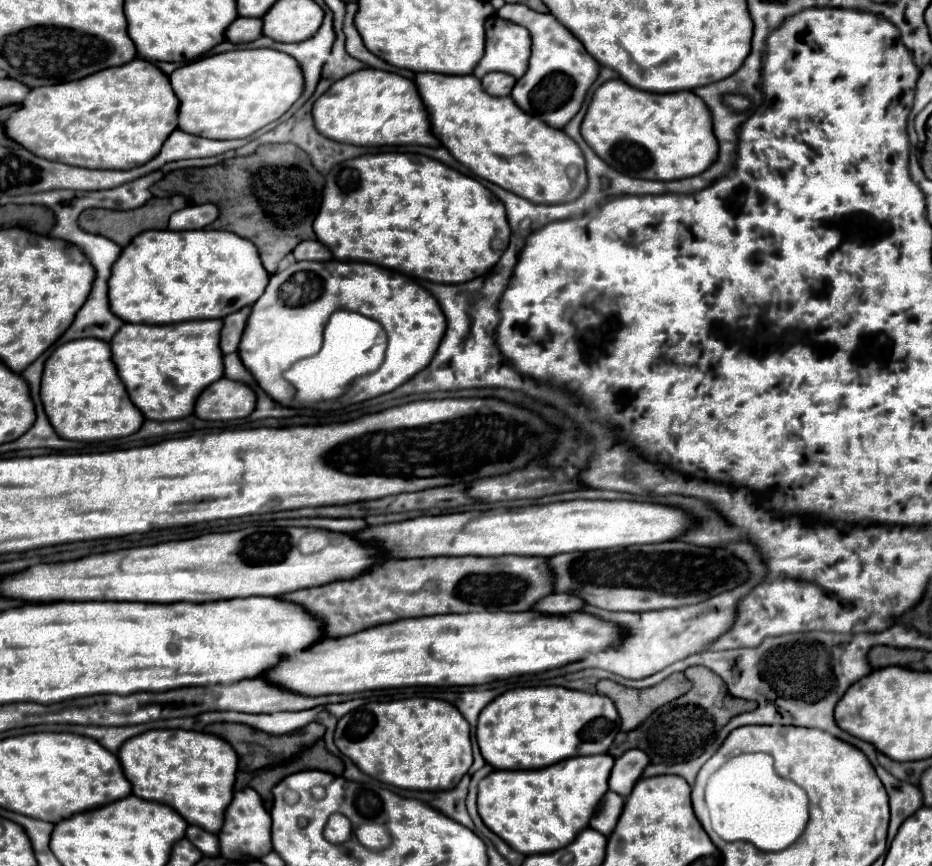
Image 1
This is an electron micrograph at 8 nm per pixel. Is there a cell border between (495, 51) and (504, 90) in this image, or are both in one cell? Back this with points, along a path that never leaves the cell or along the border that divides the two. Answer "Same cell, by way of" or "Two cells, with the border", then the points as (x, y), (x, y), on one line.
Two cells, with the border (480, 80), (486, 74), (495, 71), (508, 73), (510, 74), (510, 76), (515, 76), (517, 79)

